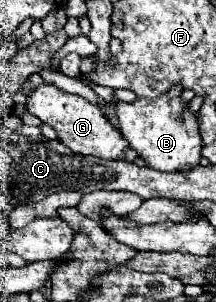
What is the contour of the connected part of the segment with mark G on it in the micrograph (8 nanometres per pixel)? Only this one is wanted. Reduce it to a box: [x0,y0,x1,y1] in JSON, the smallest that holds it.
[27,83,129,159]

